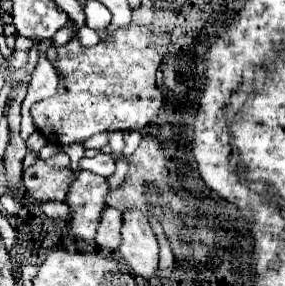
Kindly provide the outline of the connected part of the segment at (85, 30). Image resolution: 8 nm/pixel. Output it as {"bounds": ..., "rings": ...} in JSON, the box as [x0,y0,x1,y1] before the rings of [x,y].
{"bounds":[78,25,100,47],"rings":[[[82,25],[80,31],[78,31],[78,41],[80,41],[82,47],[94,47],[96,43],[100,43],[100,37],[98,37],[96,31],[92,31],[90,27]]]}

